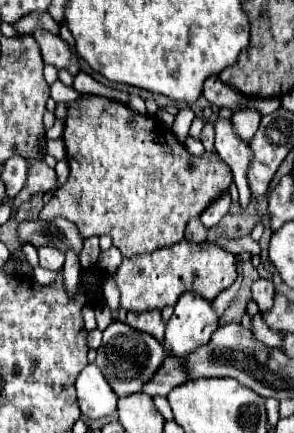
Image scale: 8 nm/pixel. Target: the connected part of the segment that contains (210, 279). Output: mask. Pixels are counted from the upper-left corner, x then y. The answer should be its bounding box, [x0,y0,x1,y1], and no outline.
[112,239,238,311]

